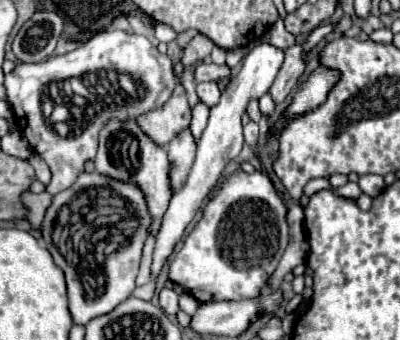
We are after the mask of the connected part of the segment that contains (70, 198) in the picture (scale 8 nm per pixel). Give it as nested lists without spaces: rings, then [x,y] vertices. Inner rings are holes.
[[[82,170],[70,188],[58,192],[52,198],[40,230],[54,264],[60,266],[66,276],[70,314],[74,324],[86,324],[96,316],[112,312],[132,294],[142,258],[142,246],[150,234],[150,224],[152,214],[148,210],[144,192],[132,182],[120,182],[96,170]],[[98,244],[122,246],[106,254],[102,266],[94,266],[90,258],[104,254]]]

